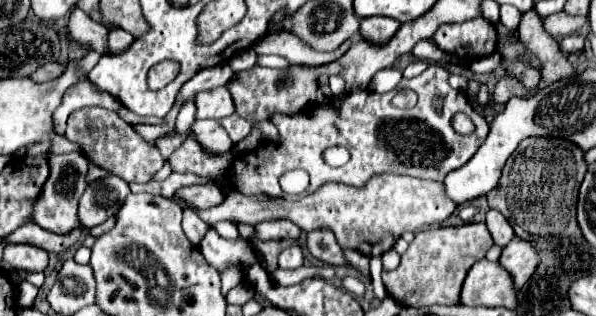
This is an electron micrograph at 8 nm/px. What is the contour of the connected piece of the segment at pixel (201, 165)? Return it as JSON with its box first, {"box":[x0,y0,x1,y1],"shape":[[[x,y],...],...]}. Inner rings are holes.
{"box":[169,138,233,180],"shape":[[[187,138],[183,148],[171,156],[169,164],[173,166],[173,172],[193,172],[197,176],[213,176],[213,180],[219,180],[233,164],[233,152],[207,154],[197,140]]]}

